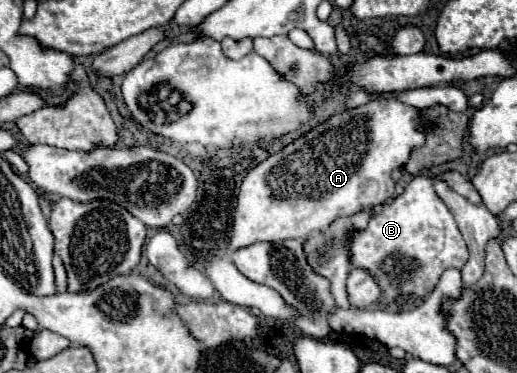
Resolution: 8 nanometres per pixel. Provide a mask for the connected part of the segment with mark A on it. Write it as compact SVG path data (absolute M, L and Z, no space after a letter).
M377 98L333 114L245 174L227 250L255 242L307 238L341 216L353 216L365 206L385 202L395 190L391 172L407 164L411 150L425 144L425 136L421 110L397 98Z

